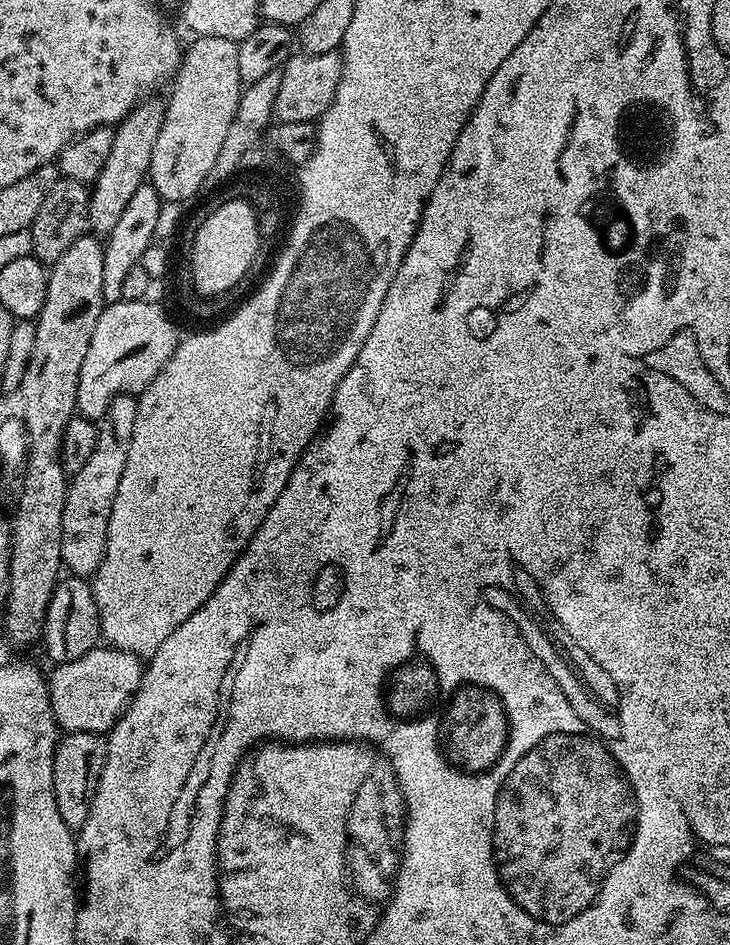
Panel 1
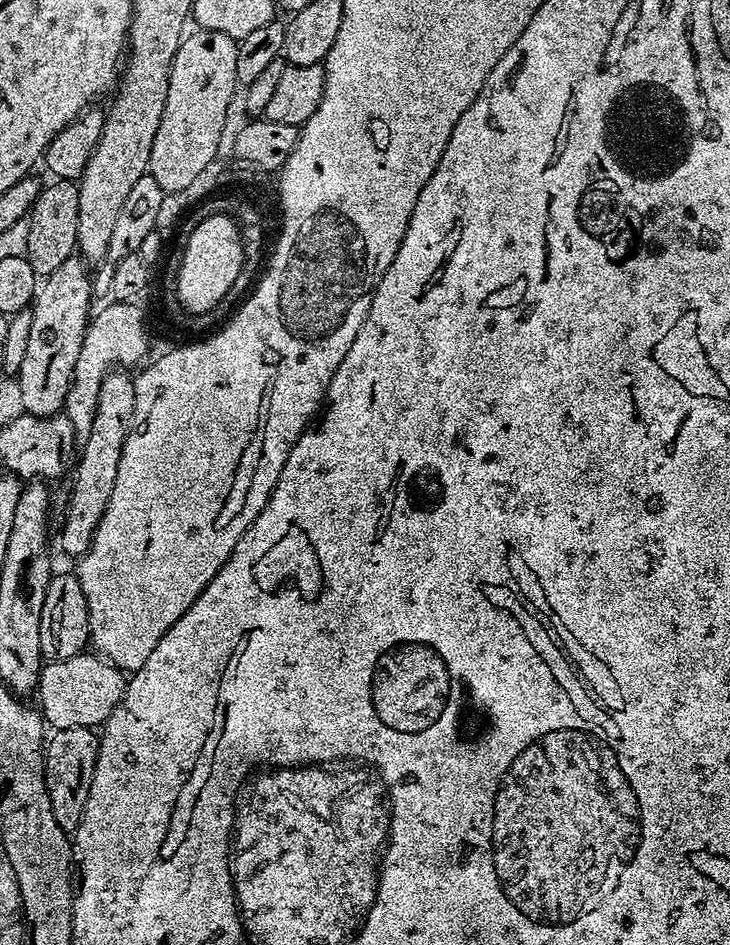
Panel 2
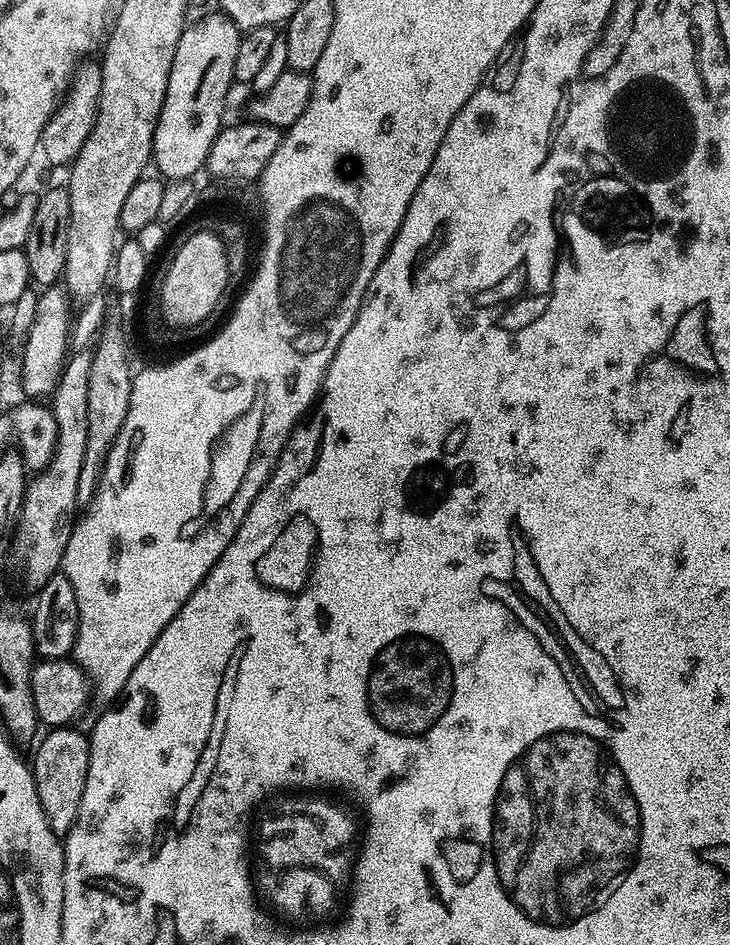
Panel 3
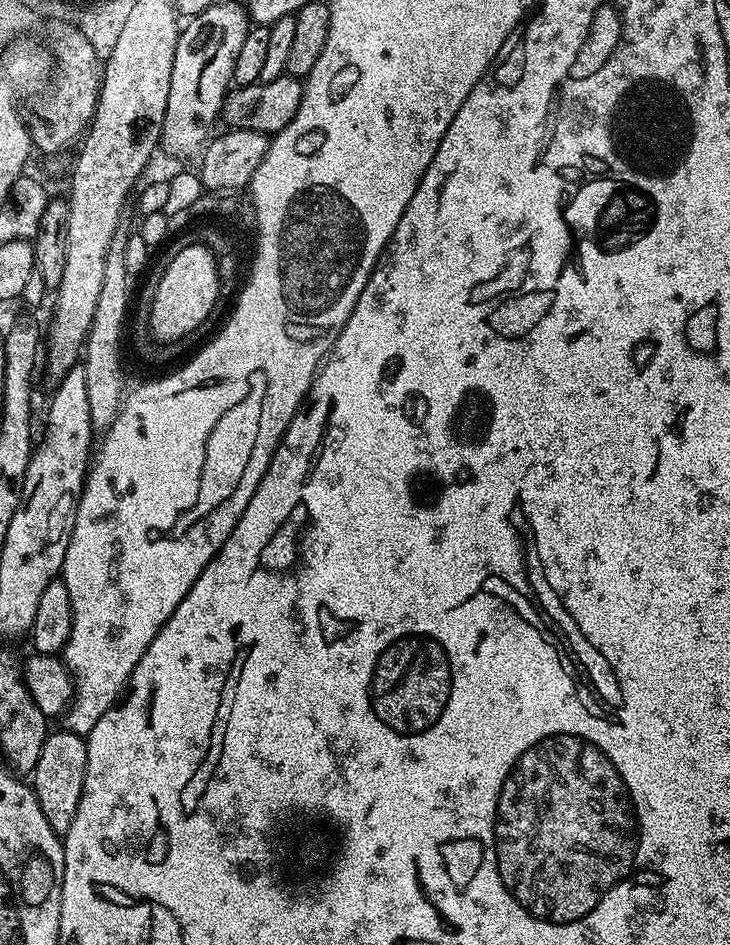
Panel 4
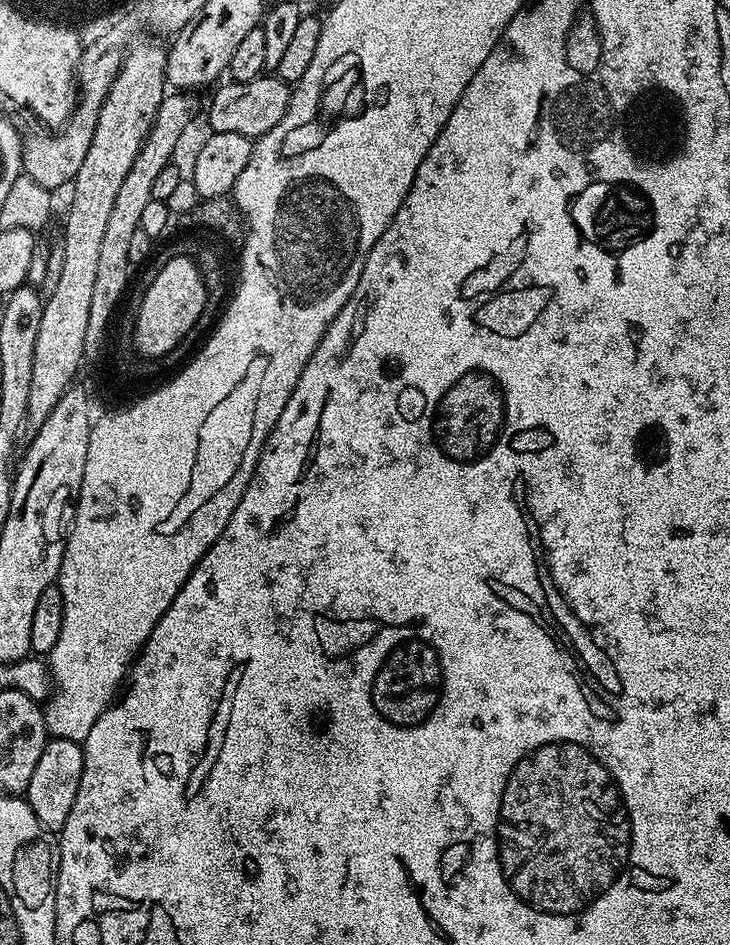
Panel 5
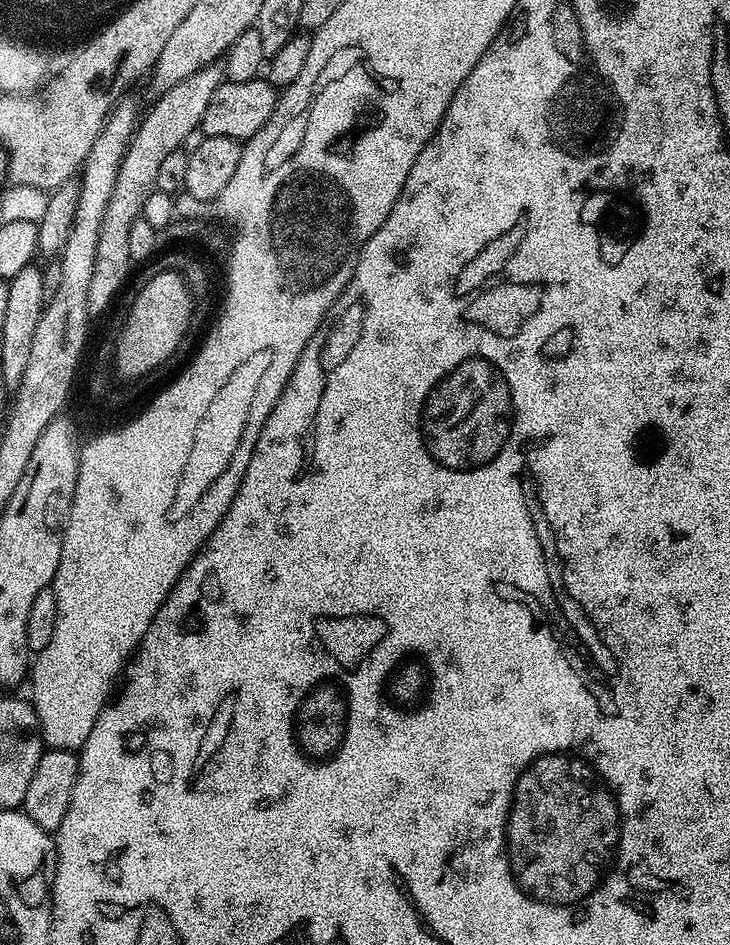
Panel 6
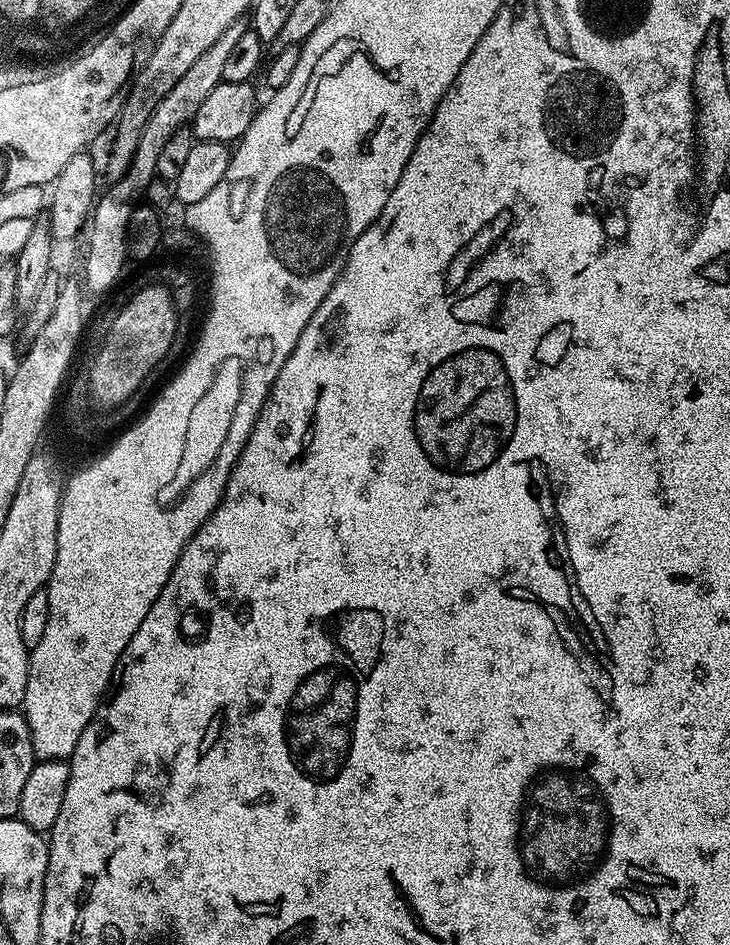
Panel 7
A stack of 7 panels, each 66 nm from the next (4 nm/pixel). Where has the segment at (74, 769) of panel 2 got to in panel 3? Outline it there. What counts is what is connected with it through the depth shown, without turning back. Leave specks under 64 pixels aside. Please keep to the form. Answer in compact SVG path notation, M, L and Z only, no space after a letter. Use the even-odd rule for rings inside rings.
M56 726L46 732L35 745L36 757L31 757L30 767L38 790L38 802L42 802L42 810L57 836L64 838L76 825L78 806L82 806L82 790L86 790L86 770L90 766L89 737L85 733L83 736L76 726Z

